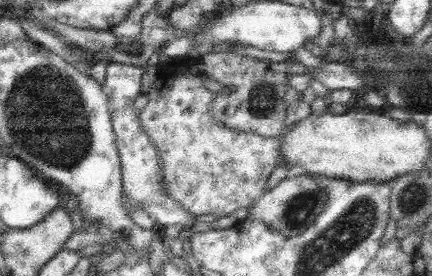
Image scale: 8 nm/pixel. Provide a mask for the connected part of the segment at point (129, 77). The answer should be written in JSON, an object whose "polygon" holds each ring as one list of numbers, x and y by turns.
{"polygon":[[107,63,102,83,102,90,108,97,113,142,119,156,122,194,126,194,126,200,135,210,143,210,155,223,179,224,182,235,189,234,188,228,195,220,164,192,159,155,139,123,138,112,132,108,135,98,140,96,141,73,141,67]]}

